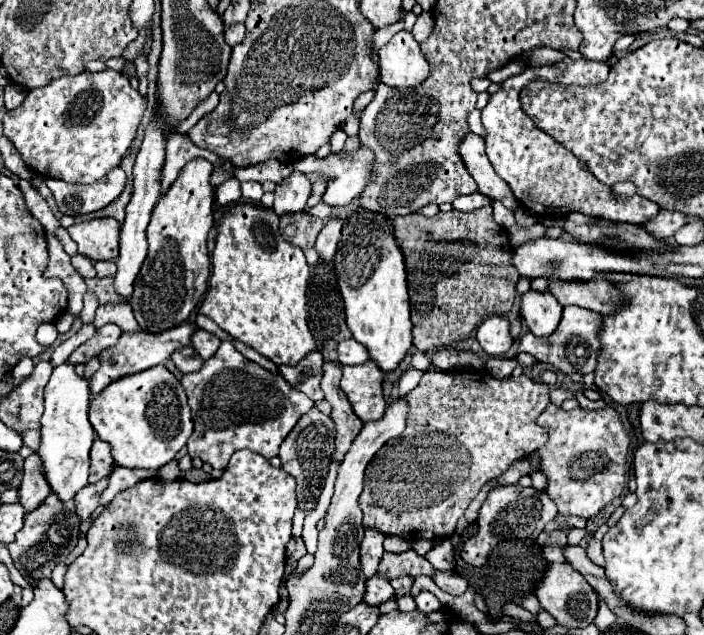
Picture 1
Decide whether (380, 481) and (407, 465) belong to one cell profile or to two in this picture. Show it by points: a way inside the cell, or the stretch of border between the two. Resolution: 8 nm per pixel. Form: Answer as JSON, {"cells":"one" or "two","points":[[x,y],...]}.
{"cells":"one","points":[[393,472]]}

